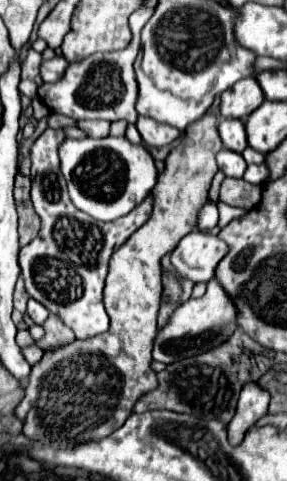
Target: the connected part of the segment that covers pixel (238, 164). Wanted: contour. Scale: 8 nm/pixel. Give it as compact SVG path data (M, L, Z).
M225 148L217 154L217 164L219 164L219 170L225 172L225 176L233 176L233 178L243 178L247 168L247 162L241 154L233 154L231 150L225 150Z

